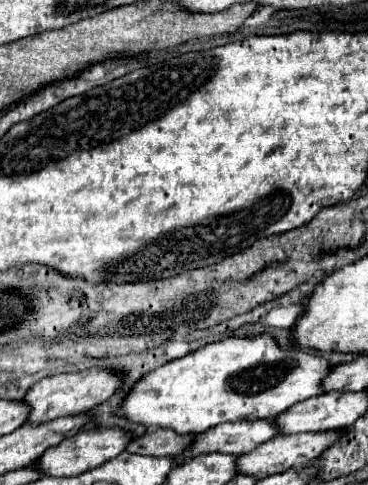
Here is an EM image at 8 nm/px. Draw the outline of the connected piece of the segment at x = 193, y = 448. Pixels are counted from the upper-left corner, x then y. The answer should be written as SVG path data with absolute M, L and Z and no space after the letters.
M258 419L246 423L222 423L194 435L194 441L180 455L172 455L170 459L178 467L194 457L208 455L208 453L242 455L274 435L276 435L276 427L272 425L270 419Z

